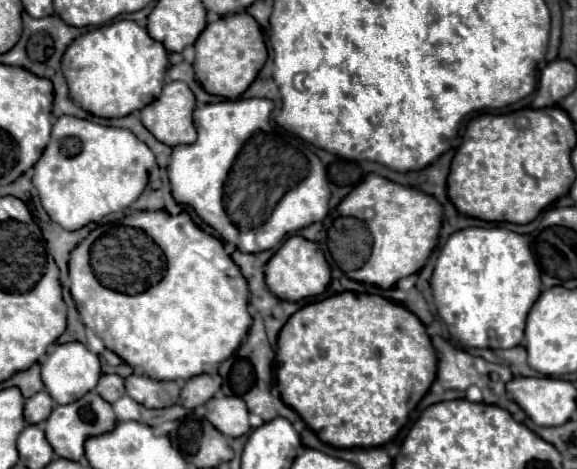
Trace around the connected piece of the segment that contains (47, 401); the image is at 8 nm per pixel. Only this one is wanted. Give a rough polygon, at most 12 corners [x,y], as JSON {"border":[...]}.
{"border":[[41,390],[25,400],[27,424],[41,424],[53,398]]}

